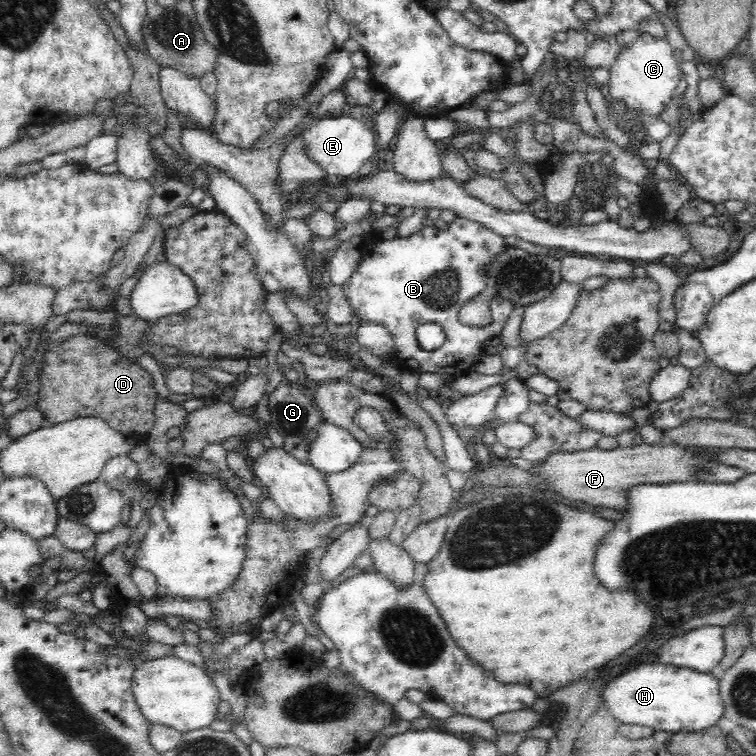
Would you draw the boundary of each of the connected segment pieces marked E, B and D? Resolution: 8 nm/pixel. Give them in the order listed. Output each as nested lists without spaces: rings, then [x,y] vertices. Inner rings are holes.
[[[349,115],[326,116],[313,122],[302,132],[303,148],[306,156],[325,170],[332,179],[344,179],[355,175],[364,160],[371,158],[376,151],[376,134],[366,126],[364,119]]]
[[[458,216],[450,224],[448,230],[423,228],[407,238],[396,236],[392,240],[385,240],[378,234],[372,234],[368,238],[365,236],[356,270],[340,287],[352,309],[352,317],[358,318],[358,326],[362,323],[382,325],[392,335],[393,342],[395,342],[395,358],[407,362],[415,373],[434,372],[446,383],[452,383],[472,370],[475,362],[478,362],[480,356],[485,353],[484,344],[503,332],[505,322],[512,312],[512,301],[494,296],[488,306],[490,307],[490,317],[492,317],[490,324],[470,327],[460,322],[459,319],[459,312],[464,304],[476,298],[486,288],[488,264],[492,262],[496,253],[507,248],[504,239],[493,230],[473,220]],[[426,323],[438,324],[444,331],[445,340],[442,346],[436,350],[422,350],[418,344],[416,328]]]
[[[77,334],[66,339],[58,346],[50,347],[45,354],[46,365],[40,373],[40,384],[36,394],[36,408],[46,417],[48,424],[71,421],[77,418],[100,417],[111,426],[112,430],[124,435],[136,436],[136,440],[145,439],[154,429],[155,402],[157,391],[154,387],[154,376],[131,362],[111,345],[94,339],[90,335]]]

